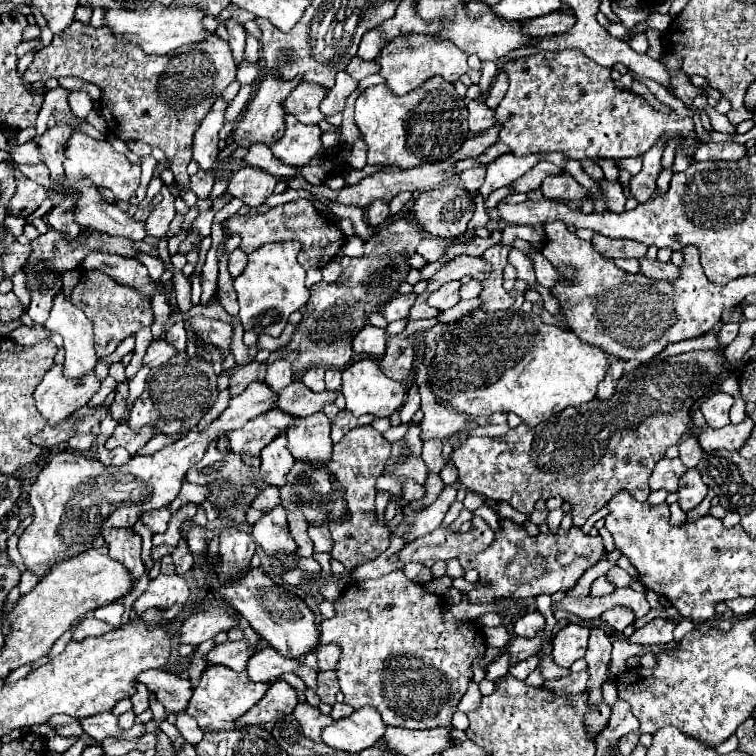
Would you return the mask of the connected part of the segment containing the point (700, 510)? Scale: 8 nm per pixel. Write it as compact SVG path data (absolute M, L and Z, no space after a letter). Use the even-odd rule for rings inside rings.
M709 488L705 499L693 510L687 512L687 521L696 521L699 517L709 514L711 500L715 496L713 489Z

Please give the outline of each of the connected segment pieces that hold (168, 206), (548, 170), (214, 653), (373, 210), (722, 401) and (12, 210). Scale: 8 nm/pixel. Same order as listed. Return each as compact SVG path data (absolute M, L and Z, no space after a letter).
M167 185L161 187L161 195L163 195L163 201L151 211L149 219L145 221L145 231L147 231L147 235L153 235L153 237L163 237L169 231L169 223L175 217L173 195Z
M541 161L541 163L537 163L531 171L527 171L521 179L517 179L517 181L513 183L513 189L515 189L515 193L533 191L533 189L537 189L537 187L541 185L541 181L543 181L547 175L553 175L553 173L557 173L557 171L559 171L557 165L553 165L553 163L549 163L549 161Z
M263 637L257 639L255 645L247 645L245 639L237 641L237 643L231 643L231 641L225 641L223 645L217 645L215 649L211 649L207 653L207 663L209 665L225 665L237 673L245 671L247 669L247 659L251 659L251 655L263 647L267 647L269 643L263 641Z
M371 203L371 207L367 209L367 219L371 227L381 225L389 215L389 203Z
M713 393L703 399L701 403L701 413L707 419L709 427L723 427L729 423L729 409L733 405L733 397L729 393Z
M17 179L17 191L7 205L7 213L27 217L29 213L33 213L43 203L45 197L47 197L45 189L41 185L37 185L35 181Z

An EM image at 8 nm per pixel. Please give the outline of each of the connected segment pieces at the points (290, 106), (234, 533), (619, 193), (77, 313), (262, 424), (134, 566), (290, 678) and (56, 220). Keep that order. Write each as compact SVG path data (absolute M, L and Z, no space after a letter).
M299 83L285 101L287 113L295 115L301 123L319 123L325 115L319 111L319 103L327 97L327 89L313 83Z
M225 527L219 533L219 559L221 559L221 575L231 579L231 575L243 573L257 545L247 531L239 531L235 527Z
M599 181L599 187L603 189L603 193L609 197L609 209L615 211L615 213L623 213L625 211L625 201L627 197L623 195L623 189L621 185L615 181L615 183L609 183L609 181Z
M63 291L55 295L55 305L45 327L65 339L63 373L67 377L81 377L95 367L97 355L93 347L93 325Z
M271 409L263 415L257 415L249 423L245 423L245 427L231 431L227 435L231 441L231 451L239 453L239 455L259 457L259 451L267 443L271 443L279 433L287 431L291 421L293 421L291 415L277 411L277 409Z
M113 527L107 529L103 537L109 545L109 555L115 561L123 563L137 581L145 571L141 561L141 535L135 533L131 527Z
M293 672L284 673L281 677L277 677L269 681L268 684L271 685L279 679L287 681L287 683L289 683L297 691L304 692L306 690L305 683Z
M77 193L75 195L65 195L65 199L57 207L53 207L47 215L47 223L53 229L63 231L63 235L67 235L67 239L75 239L81 231L81 227L75 223L74 213L72 213L77 197Z

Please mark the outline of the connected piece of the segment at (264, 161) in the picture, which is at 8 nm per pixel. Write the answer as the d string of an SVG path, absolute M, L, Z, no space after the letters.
M253 143L247 157L243 159L245 165L251 165L251 167L259 167L279 179L291 179L291 177L297 177L299 175L299 169L297 167L289 167L289 165L283 165L279 159L273 157L273 153L269 151L269 147L265 143Z

